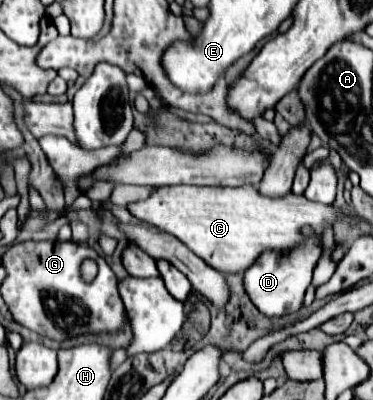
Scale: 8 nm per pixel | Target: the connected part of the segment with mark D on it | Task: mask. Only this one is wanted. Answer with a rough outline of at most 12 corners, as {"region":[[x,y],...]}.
{"region":[[321,245],[265,253],[243,273],[263,315],[303,307]]}

